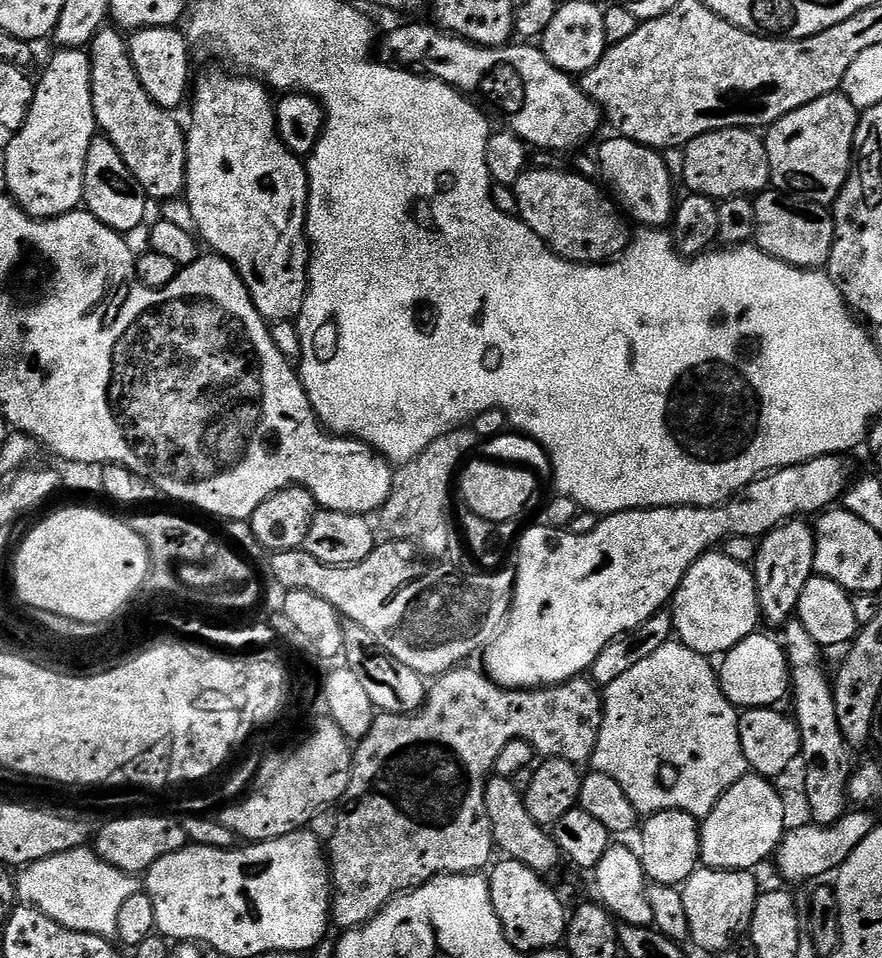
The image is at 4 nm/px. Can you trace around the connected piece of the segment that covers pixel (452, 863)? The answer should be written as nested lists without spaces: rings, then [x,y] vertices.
[[[457,666],[452,671],[444,673],[443,676],[435,677],[428,688],[428,696],[424,699],[424,707],[419,708],[417,712],[402,716],[395,716],[393,712],[377,715],[364,739],[355,745],[350,782],[346,786],[344,799],[340,801],[338,811],[335,813],[336,829],[330,841],[330,875],[332,877],[332,910],[330,920],[335,927],[337,924],[340,930],[363,928],[394,897],[410,892],[413,888],[421,888],[427,880],[432,880],[436,876],[476,874],[489,867],[490,861],[493,859],[494,841],[492,838],[492,827],[486,814],[484,785],[487,784],[488,777],[493,775],[496,759],[498,754],[502,752],[502,746],[506,746],[507,743],[514,742],[515,740],[525,740],[533,750],[544,758],[568,760],[571,764],[577,766],[583,765],[583,760],[584,763],[591,761],[592,751],[600,733],[600,722],[602,719],[602,692],[597,685],[592,683],[591,679],[577,678],[568,680],[564,684],[553,684],[551,686],[526,688],[523,690],[509,690],[499,688],[495,682],[488,679],[483,671],[477,670],[475,672],[474,669],[468,667]]]

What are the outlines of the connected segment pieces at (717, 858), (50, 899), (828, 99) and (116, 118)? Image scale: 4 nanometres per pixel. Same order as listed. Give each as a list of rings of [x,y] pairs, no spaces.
[[[760,775],[743,776],[714,806],[710,815],[700,824],[700,864],[705,868],[717,868],[727,872],[756,870],[764,859],[771,857],[780,846],[785,830],[782,826],[782,798],[771,779]]]
[[[89,847],[75,848],[56,856],[47,856],[25,865],[16,878],[17,897],[39,909],[67,929],[92,933],[105,938],[115,937],[122,905],[130,894],[142,890],[139,875],[125,872],[104,861]]]
[[[831,92],[774,121],[763,137],[771,187],[785,196],[803,198],[814,204],[835,204],[852,169],[852,143],[859,120],[860,112],[850,98]]]
[[[112,26],[101,28],[90,45],[92,58],[92,97],[97,129],[103,139],[109,140],[122,154],[122,162],[130,166],[130,174],[138,178],[149,201],[172,200],[183,193],[186,182],[186,146],[188,137],[185,129],[175,120],[167,108],[160,108],[142,90],[138,74],[128,53],[128,42],[123,31]]]

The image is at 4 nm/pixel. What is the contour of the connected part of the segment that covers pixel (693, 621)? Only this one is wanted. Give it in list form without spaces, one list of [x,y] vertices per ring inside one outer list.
[[[723,550],[706,552],[682,578],[670,601],[670,611],[672,631],[679,643],[709,658],[723,657],[738,642],[753,635],[757,631],[756,622],[761,621],[756,573],[749,565],[726,558]]]

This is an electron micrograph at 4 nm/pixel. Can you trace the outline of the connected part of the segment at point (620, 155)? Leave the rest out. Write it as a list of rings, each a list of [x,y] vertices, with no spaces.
[[[612,136],[604,141],[596,159],[599,177],[611,197],[617,202],[621,211],[631,220],[640,223],[641,227],[665,227],[670,221],[676,205],[672,192],[672,176],[663,155],[653,148],[642,146],[632,139]]]

